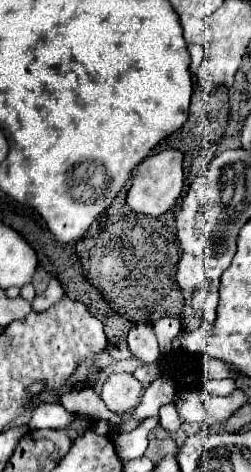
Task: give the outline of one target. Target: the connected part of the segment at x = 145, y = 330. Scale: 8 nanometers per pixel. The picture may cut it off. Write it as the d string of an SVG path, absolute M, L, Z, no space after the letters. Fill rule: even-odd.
M134 324L128 332L128 348L132 356L140 362L154 364L160 358L158 340L154 336L154 330L150 324Z

